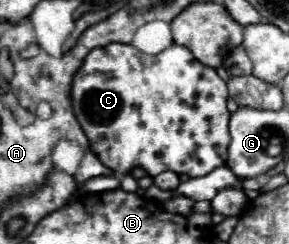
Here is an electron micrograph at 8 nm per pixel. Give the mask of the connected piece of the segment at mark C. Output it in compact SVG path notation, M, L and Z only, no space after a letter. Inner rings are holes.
M108 44L108 46L100 46L100 48L94 48L82 62L82 66L78 68L78 72L74 74L72 78L72 86L70 86L70 98L72 98L72 112L74 116L78 118L88 142L90 142L90 148L92 152L96 152L96 156L100 158L100 162L114 170L114 172L120 172L120 174L128 174L132 168L136 166L142 166L152 178L158 176L160 172L164 170L172 170L176 174L188 174L188 176L206 176L210 174L214 168L218 166L224 166L226 164L226 146L230 142L230 134L226 134L226 126L228 126L228 120L230 120L230 112L226 108L226 98L228 98L228 90L226 90L226 82L216 74L214 68L210 66L204 66L202 62L198 62L194 58L194 54L186 48L186 46L180 46L180 44L172 44L168 46L166 50L162 50L160 54L156 56L150 56L150 54L144 54L140 52L138 48L134 48L132 44Z

